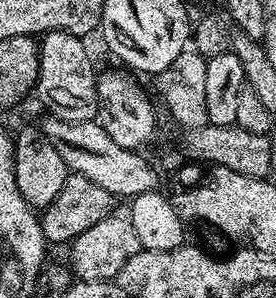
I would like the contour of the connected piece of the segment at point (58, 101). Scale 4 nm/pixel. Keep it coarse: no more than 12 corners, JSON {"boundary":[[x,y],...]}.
{"boundary":[[46,31],[34,91],[72,123],[96,119],[97,68],[79,35]]}

